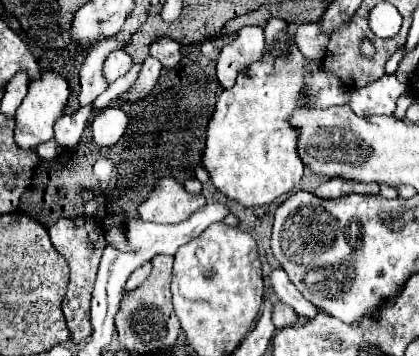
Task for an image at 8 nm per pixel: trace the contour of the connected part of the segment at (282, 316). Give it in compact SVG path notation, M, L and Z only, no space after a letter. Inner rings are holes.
M274 302L274 312L272 312L272 322L276 328L286 328L292 326L298 320L298 314L294 314L294 310L282 302Z

